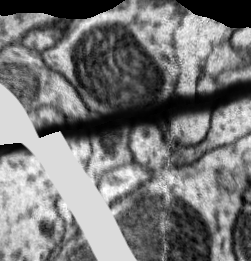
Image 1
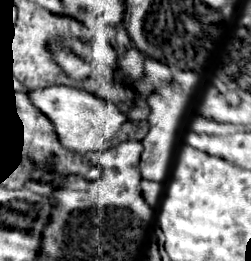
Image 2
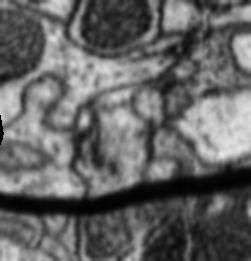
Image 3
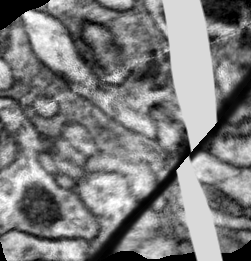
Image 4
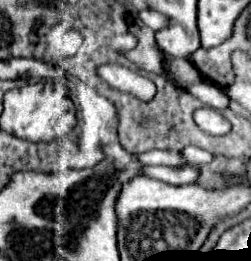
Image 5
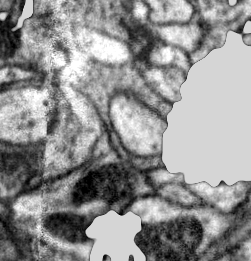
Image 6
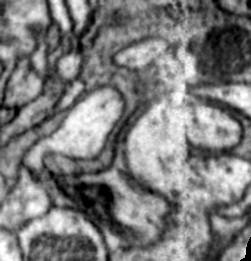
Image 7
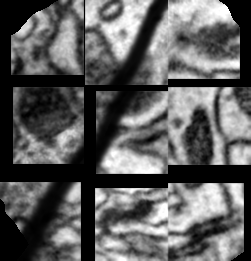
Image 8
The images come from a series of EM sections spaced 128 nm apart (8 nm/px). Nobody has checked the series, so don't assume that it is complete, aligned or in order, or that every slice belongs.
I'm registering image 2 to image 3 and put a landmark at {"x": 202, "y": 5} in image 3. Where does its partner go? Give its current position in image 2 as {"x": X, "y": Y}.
{"x": 107, "y": 2}

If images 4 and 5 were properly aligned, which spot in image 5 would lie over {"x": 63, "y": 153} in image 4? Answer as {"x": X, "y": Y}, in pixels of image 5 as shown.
{"x": 114, "y": 33}

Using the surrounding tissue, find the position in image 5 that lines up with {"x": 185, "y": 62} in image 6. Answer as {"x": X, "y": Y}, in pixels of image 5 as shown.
{"x": 196, "y": 48}

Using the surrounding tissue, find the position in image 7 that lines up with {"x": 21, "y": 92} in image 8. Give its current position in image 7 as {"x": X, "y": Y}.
{"x": 238, "y": 42}

